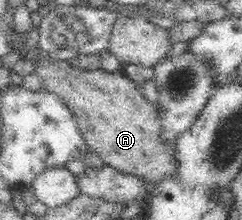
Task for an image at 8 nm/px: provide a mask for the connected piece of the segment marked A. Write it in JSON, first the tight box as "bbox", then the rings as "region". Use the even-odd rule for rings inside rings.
{"bbox":[34,56,180,185],"region":[[[37,56],[35,59],[38,61],[38,67],[34,72],[40,72],[44,76],[43,87],[54,90],[62,98],[62,102],[66,102],[66,106],[74,112],[84,133],[84,140],[102,159],[104,165],[112,166],[121,173],[132,175],[152,185],[172,180],[179,173],[180,161],[176,156],[177,137],[174,140],[162,138],[162,117],[156,104],[150,102],[148,96],[144,96],[140,90],[140,86],[131,81],[125,73],[120,70],[106,72],[102,68],[92,71],[80,70],[72,67],[68,60],[50,61],[39,59]]]}

